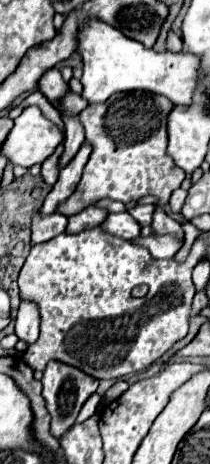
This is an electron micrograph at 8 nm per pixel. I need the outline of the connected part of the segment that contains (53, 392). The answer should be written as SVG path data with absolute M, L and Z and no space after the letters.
M50 361L42 377L42 395L52 415L52 433L62 435L74 425L84 401L98 389L98 379L62 361Z

